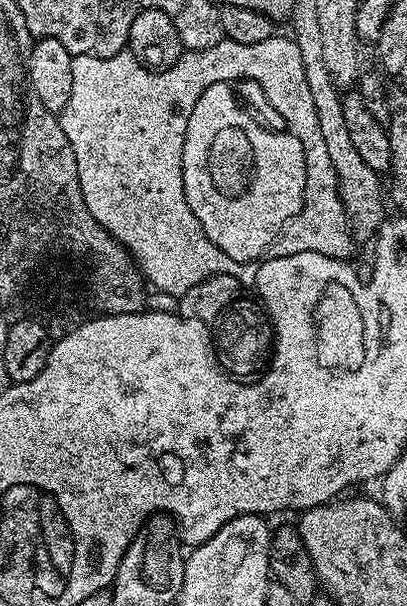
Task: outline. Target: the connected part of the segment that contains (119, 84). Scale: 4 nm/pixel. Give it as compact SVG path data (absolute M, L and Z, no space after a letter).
M276 35L265 39L265 43L233 43L224 39L217 43L217 47L180 53L173 71L152 71L140 63L130 51L124 51L112 57L72 56L71 62L73 63L73 92L69 94L69 103L65 103L65 107L62 113L58 114L58 118L60 127L65 131L65 139L69 139L69 147L73 147L73 155L77 159L77 179L81 183L81 195L85 199L85 207L89 211L89 215L93 215L93 219L97 219L97 223L101 223L101 227L105 227L105 231L109 231L111 236L118 239L127 248L128 253L135 258L135 264L138 265L139 272L143 274L146 284L150 288L152 285L153 288L160 289L163 293L168 293L171 299L178 299L181 295L185 295L185 291L189 291L189 287L197 287L205 279L209 279L213 275L233 275L233 279L237 279L241 283L247 283L247 281L253 280L254 277L256 280L257 277L257 269L254 264L229 259L229 255L225 255L225 251L218 249L209 240L201 227L201 223L197 223L197 215L193 215L193 211L185 199L185 187L183 186L185 127L189 127L189 115L193 115L193 107L197 103L197 99L201 99L201 91L205 91L205 87L213 87L213 83L256 81L263 88L263 93L267 96L268 103L279 112L280 119L287 124L284 125L286 132L292 133L297 139L301 139L301 147L305 151L305 163L307 164L305 167L303 206L295 217L294 222L284 226L283 232L274 246L274 256L297 255L301 251L317 251L317 255L329 255L338 261L352 256L350 253L351 245L353 246L353 234L351 226L347 224L345 207L341 203L337 171L333 171L333 163L329 159L329 151L325 147L325 138L321 136L321 127L317 123L317 110L313 108L313 98L309 96L309 87L305 84L305 69L301 67L301 51L297 51L297 43L290 36L282 37L282 35Z

